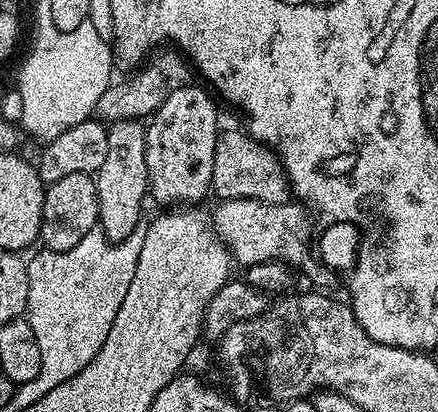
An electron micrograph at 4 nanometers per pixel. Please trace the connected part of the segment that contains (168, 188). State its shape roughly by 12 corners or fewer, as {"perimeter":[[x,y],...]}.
{"perimeter":[[172,89],[148,121],[149,192],[189,206],[210,195],[214,97]]}

